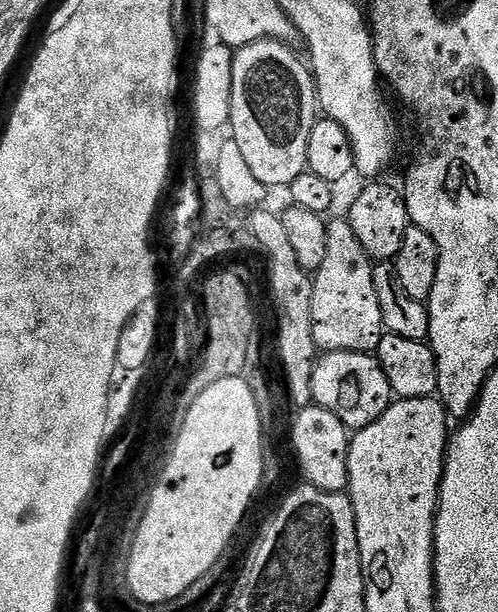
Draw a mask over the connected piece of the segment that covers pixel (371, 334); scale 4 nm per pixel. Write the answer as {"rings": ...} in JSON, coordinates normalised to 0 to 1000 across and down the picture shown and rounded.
{"rings":[[[693,355],[657,361],[659,412],[651,431],[629,443],[627,556],[647,575],[751,578],[771,544],[763,489],[755,485],[753,430],[731,412],[707,366]]]}

